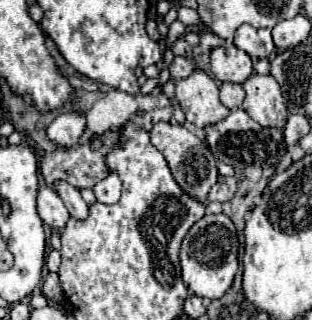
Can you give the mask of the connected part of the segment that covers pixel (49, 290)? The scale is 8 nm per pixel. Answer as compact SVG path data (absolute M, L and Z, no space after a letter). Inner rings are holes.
M48 273L46 275L42 292L45 297L48 297L50 301L54 301L54 303L60 303L64 299L64 291L60 287L60 281L58 281L58 275L56 273Z

